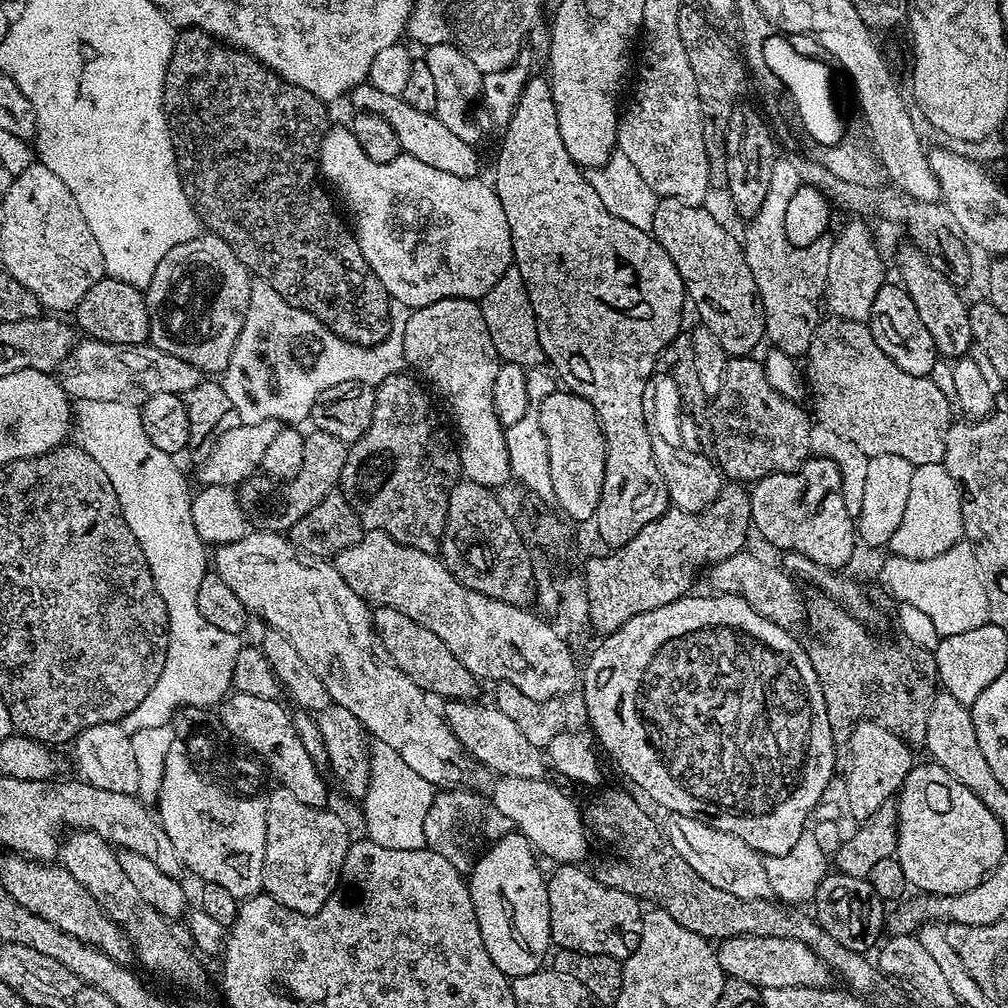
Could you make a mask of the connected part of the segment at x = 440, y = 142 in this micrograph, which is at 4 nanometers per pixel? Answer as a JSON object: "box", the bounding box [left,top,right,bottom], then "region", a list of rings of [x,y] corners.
{"box":[350,82,480,178],"region":[[[369,82],[353,88],[350,93],[351,100],[356,112],[373,112],[386,118],[386,122],[390,122],[394,134],[398,134],[400,151],[403,155],[418,158],[418,162],[426,162],[426,166],[434,166],[434,170],[458,174],[458,178],[470,178],[479,173],[480,160],[476,157],[477,149],[471,144],[462,142],[462,138],[458,138],[458,134],[451,132],[447,126],[442,126],[442,122],[435,114],[414,110],[414,106],[410,106],[400,96],[386,94]]]}

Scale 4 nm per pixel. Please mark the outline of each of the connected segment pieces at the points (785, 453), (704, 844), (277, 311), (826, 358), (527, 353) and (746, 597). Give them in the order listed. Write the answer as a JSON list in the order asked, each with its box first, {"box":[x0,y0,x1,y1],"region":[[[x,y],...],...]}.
[{"box":[706,355,814,484],"region":[[[747,355],[747,356],[738,356],[731,357],[728,361],[726,374],[724,375],[722,387],[719,390],[718,394],[714,397],[711,397],[708,411],[706,414],[706,424],[710,426],[710,432],[712,434],[712,453],[713,459],[717,463],[717,467],[720,468],[721,473],[731,481],[739,482],[743,484],[752,484],[758,480],[761,480],[764,477],[768,477],[770,474],[778,473],[794,473],[799,470],[805,461],[811,457],[812,449],[812,437],[814,435],[814,430],[812,427],[812,420],[809,416],[809,413],[803,410],[803,405],[800,405],[797,401],[790,400],[778,393],[775,388],[772,387],[770,382],[767,380],[766,370],[764,368],[764,362],[756,360],[757,357]]]},{"box":[664,813,772,900],"region":[[[671,813],[664,834],[678,851],[682,860],[700,878],[705,879],[715,889],[723,890],[743,900],[764,900],[772,896],[770,878],[767,877],[763,856],[746,845],[742,838],[728,831],[711,827],[703,820],[692,819],[688,815]]]},{"box":[222,279,409,426],"region":[[[253,279],[244,325],[238,334],[234,354],[230,354],[230,362],[222,373],[222,383],[228,390],[233,413],[237,417],[240,415],[238,420],[242,424],[261,424],[274,420],[288,426],[300,426],[303,420],[305,423],[311,417],[314,402],[322,390],[338,386],[338,382],[362,382],[375,386],[396,372],[404,372],[404,335],[409,315],[409,308],[402,302],[392,300],[388,309],[390,327],[386,339],[380,344],[349,344],[341,336],[335,336],[314,313],[286,302],[286,298],[274,290],[269,280]]]},{"box":[806,315,954,466],"region":[[[833,315],[821,319],[812,335],[806,359],[806,388],[810,393],[810,400],[812,396],[811,411],[814,413],[815,423],[820,423],[824,432],[833,432],[846,442],[854,442],[854,446],[858,446],[858,450],[862,450],[862,454],[870,458],[882,454],[898,454],[898,458],[906,458],[906,462],[914,466],[943,461],[948,425],[954,420],[953,405],[948,402],[932,376],[906,374],[906,370],[894,366],[894,362],[890,362],[890,358],[882,354],[882,346],[874,342],[874,334],[865,321],[847,320]]]},{"box":[479,267,545,370],"region":[[[510,267],[494,286],[479,301],[482,318],[486,318],[486,330],[490,330],[490,338],[494,342],[497,357],[503,363],[516,363],[525,370],[535,369],[545,363],[542,342],[538,342],[538,326],[534,318],[534,310],[530,306],[530,298],[526,294],[526,286],[522,282],[522,274],[516,267]]]},{"box":[711,550,806,630],"region":[[[745,550],[726,558],[722,562],[711,565],[712,584],[717,593],[737,596],[742,598],[747,607],[758,610],[762,618],[774,622],[778,626],[792,630],[795,624],[805,619],[806,607],[804,600],[800,597],[800,592],[796,589],[796,584],[791,575],[783,567],[775,568],[772,564],[767,564],[764,560],[759,560],[756,556],[751,556],[751,551]]]}]

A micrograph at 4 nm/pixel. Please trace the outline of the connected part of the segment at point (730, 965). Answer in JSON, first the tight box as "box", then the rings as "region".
{"box":[716,936,832,990],"region":[[[731,936],[719,941],[716,948],[718,966],[722,966],[725,977],[750,982],[761,990],[782,986],[827,987],[832,972],[804,942],[794,938],[777,936]]]}

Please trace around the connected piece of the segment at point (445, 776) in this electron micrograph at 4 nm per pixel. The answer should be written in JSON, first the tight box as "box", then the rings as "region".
{"box":[214,530,478,790],"region":[[[252,530],[238,542],[221,544],[215,549],[214,570],[220,575],[222,582],[226,582],[226,586],[230,586],[230,590],[234,590],[234,594],[238,594],[242,606],[246,606],[253,617],[261,616],[268,623],[267,627],[271,631],[281,632],[290,642],[290,646],[294,646],[294,650],[298,650],[300,657],[305,660],[306,666],[310,666],[310,670],[314,670],[314,674],[322,682],[322,686],[326,686],[326,694],[330,694],[332,703],[338,706],[346,706],[346,710],[350,710],[350,714],[354,714],[354,718],[358,718],[358,722],[364,727],[369,737],[373,741],[393,748],[402,758],[402,762],[406,762],[406,766],[410,766],[410,770],[414,770],[414,774],[422,774],[422,778],[426,778],[426,782],[430,782],[437,789],[447,790],[453,786],[460,786],[468,782],[468,779],[478,771],[476,761],[471,759],[468,753],[465,752],[464,744],[452,732],[447,720],[437,709],[436,712],[432,709],[431,702],[433,703],[433,701],[429,699],[422,689],[414,686],[414,682],[406,674],[402,674],[402,670],[398,670],[393,666],[387,655],[381,654],[382,649],[378,643],[376,629],[372,626],[372,612],[369,605],[358,594],[354,594],[354,590],[350,590],[350,586],[346,586],[342,574],[338,574],[336,565],[331,559],[322,556],[311,556],[309,552],[300,551],[287,535],[278,532]]]}

